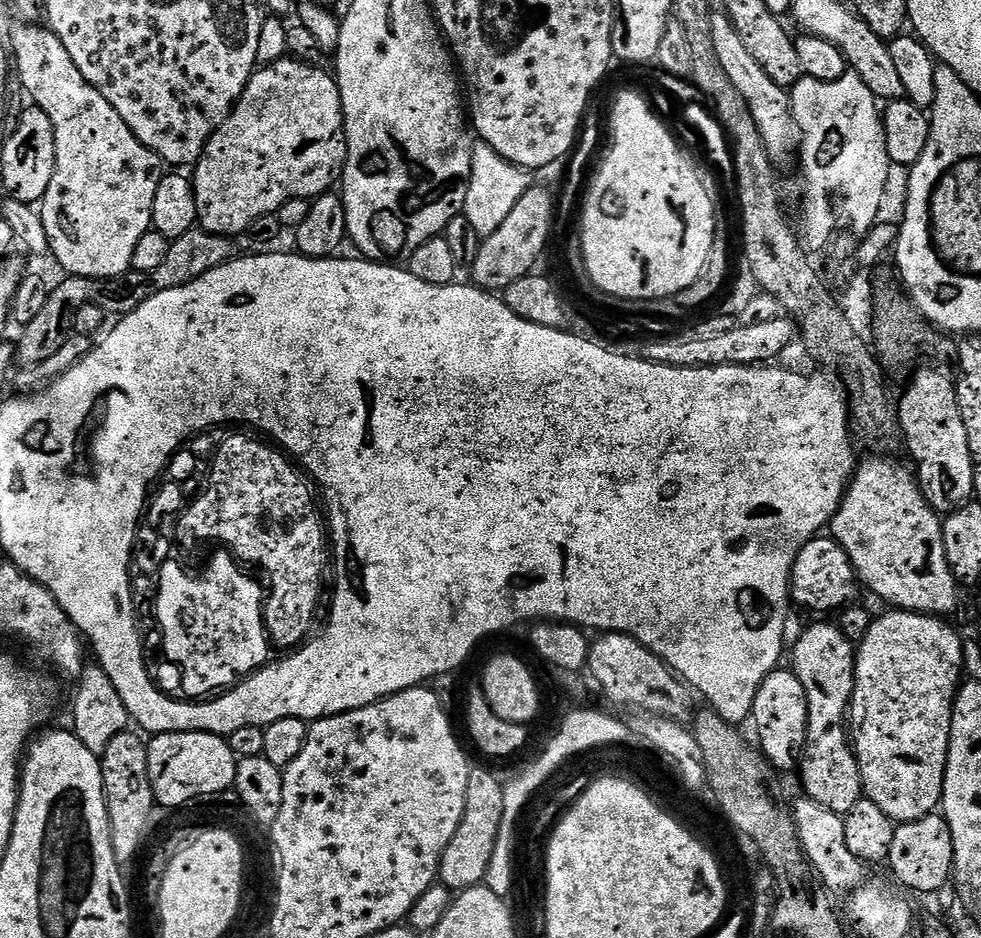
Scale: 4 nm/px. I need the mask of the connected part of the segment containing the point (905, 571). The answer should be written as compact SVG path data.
M872 454L867 458L869 460L861 459L859 463L857 463L856 472L852 475L852 482L844 491L844 500L841 502L839 510L834 514L830 525L830 535L832 539L840 543L842 550L846 550L846 554L850 558L850 562L856 571L857 581L859 581L863 587L865 584L878 599L885 600L888 606L901 612L922 612L925 616L951 617L951 612L955 610L956 603L960 600L961 589L958 587L954 574L946 562L946 546L942 538L944 526L941 517L928 505L926 498L923 496L923 490L920 488L920 483L914 475L913 469L909 467L908 464L909 469L906 465L899 464L896 458L889 458L884 454Z

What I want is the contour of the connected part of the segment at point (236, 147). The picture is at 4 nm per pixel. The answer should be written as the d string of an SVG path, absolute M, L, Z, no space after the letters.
M285 58L253 72L234 110L208 139L204 155L194 165L199 227L236 238L239 232L247 233L258 218L276 214L287 200L320 197L333 187L335 180L337 183L348 158L344 107L335 75L320 68L315 63Z

